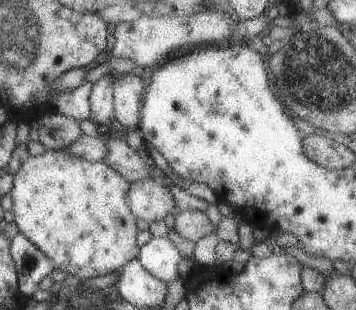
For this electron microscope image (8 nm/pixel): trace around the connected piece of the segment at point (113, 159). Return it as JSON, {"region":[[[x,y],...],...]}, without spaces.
{"region":[[[104,134],[104,137],[108,150],[102,160],[104,163],[118,172],[129,184],[151,178],[151,167],[143,162],[136,150],[127,145],[120,134]]]}

